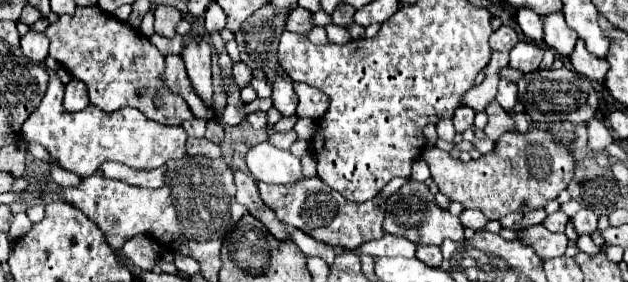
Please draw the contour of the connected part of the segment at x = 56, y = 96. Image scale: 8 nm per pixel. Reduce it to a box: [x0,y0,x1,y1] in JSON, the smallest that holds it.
[22,72,186,176]

